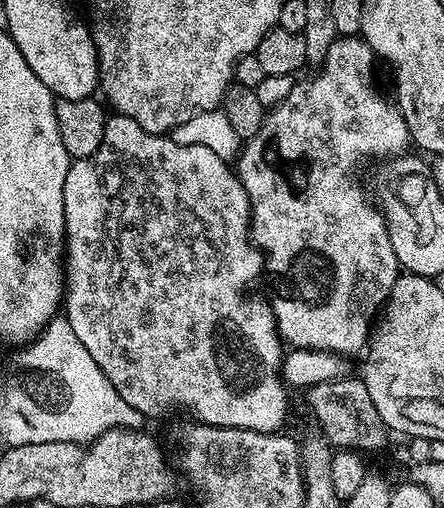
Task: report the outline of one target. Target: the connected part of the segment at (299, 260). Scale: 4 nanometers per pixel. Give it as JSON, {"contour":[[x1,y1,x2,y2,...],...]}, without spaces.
{"contour":[[343,36,335,40,326,59,315,71,319,72,311,80,298,82,283,104,271,107,267,111,266,121,262,123,258,133,241,145,242,148,236,156,238,180,250,196,250,231,253,243,260,249,268,272,278,279,274,284,274,300,272,299,278,335,291,349,311,348,321,352,335,352,343,358,351,358,350,356,356,355,358,351,361,353,367,347,371,331,383,311,383,305,389,298,393,284,400,275,400,265,396,258,396,250,392,250,392,238,388,232,386,218,382,214,381,207,371,197,371,201,366,197,366,192,358,181,358,167,362,164,362,156,397,158,412,144,406,120,402,117,402,111,398,109,397,103,393,99,385,100,374,85,374,63,376,63,374,51,366,45,365,40,358,36]]}

